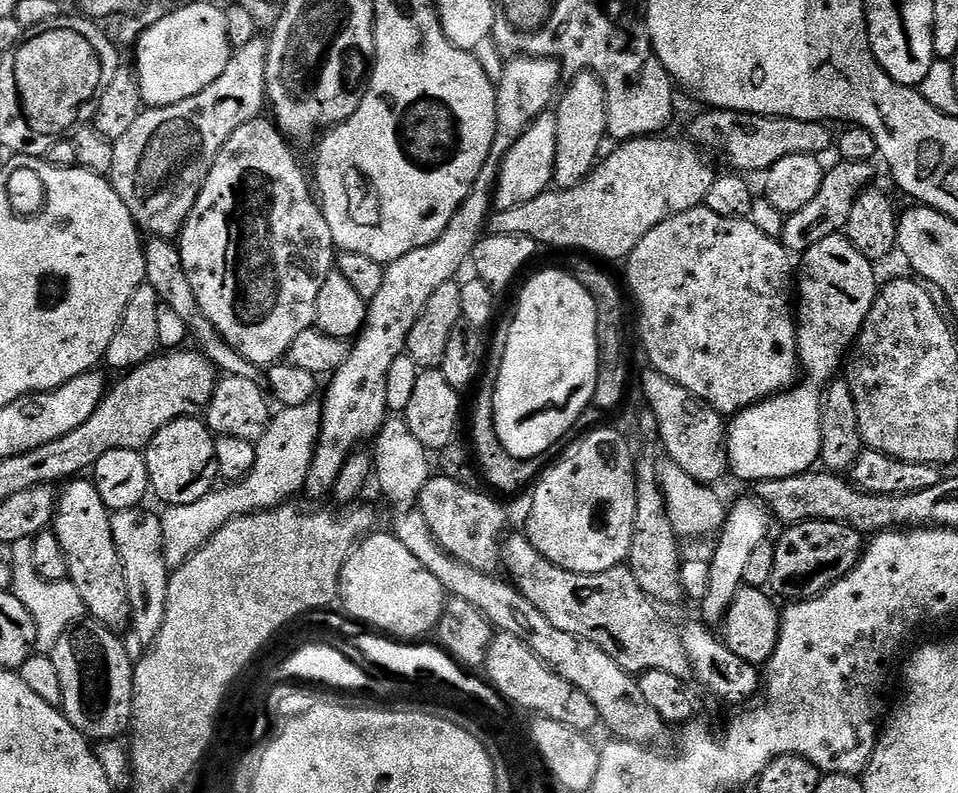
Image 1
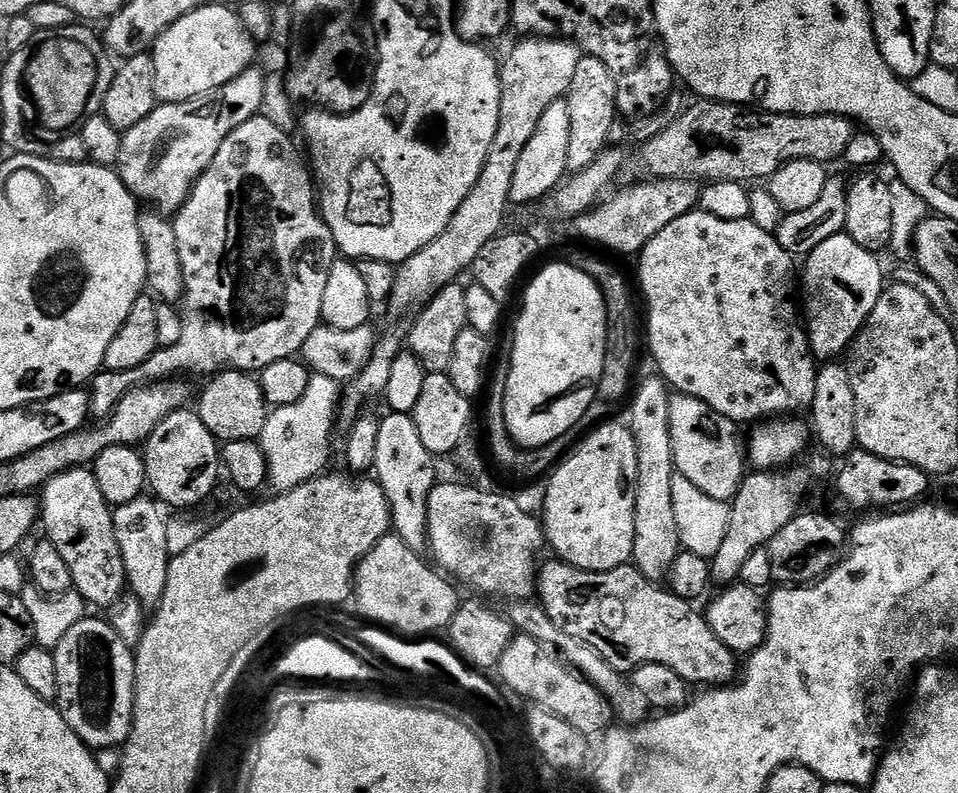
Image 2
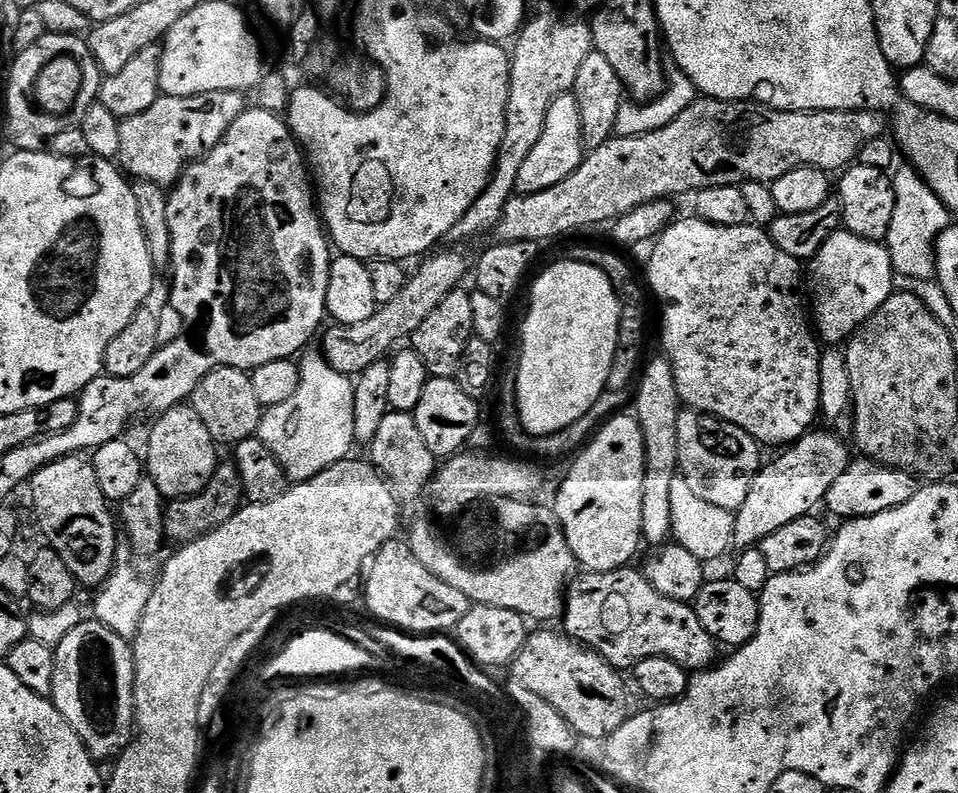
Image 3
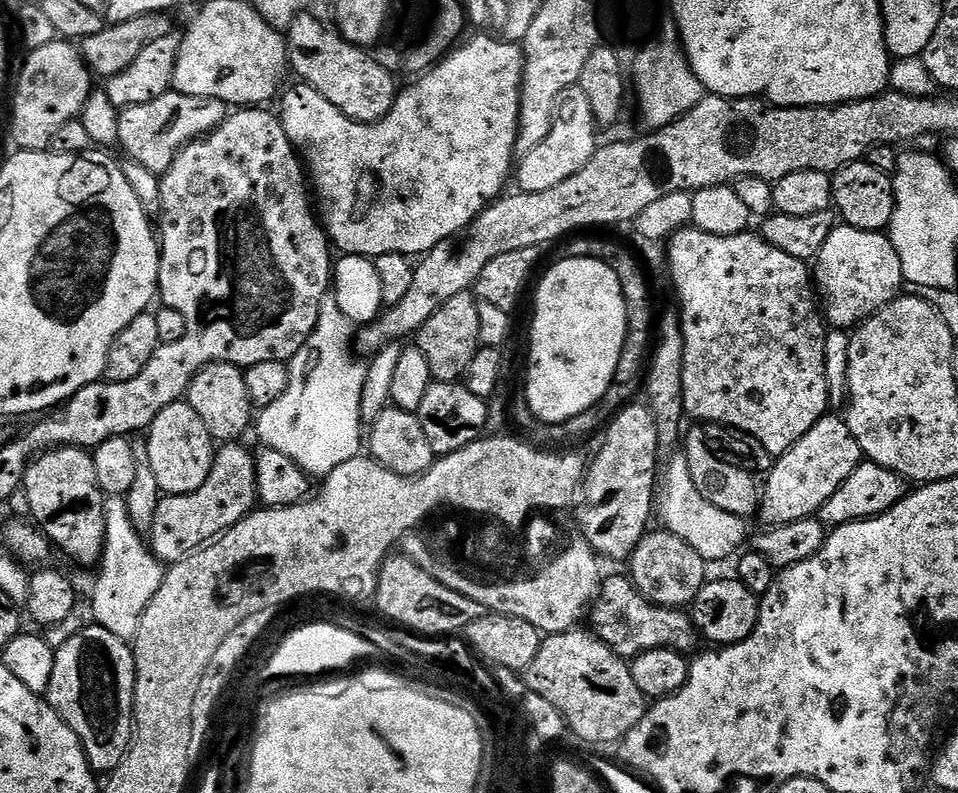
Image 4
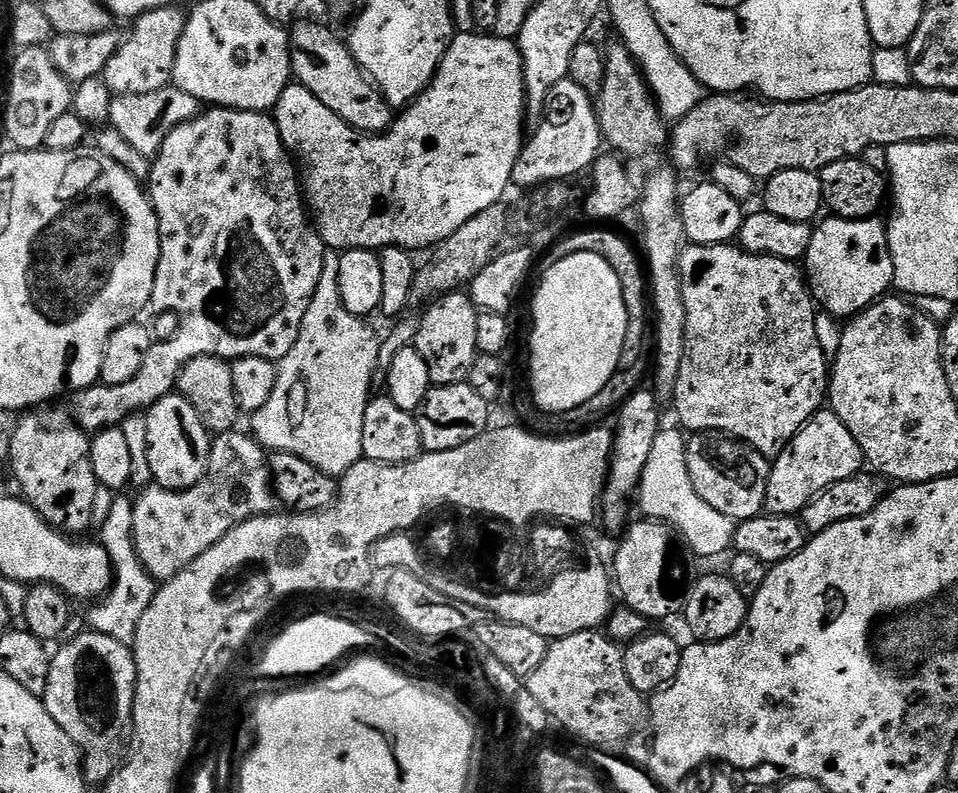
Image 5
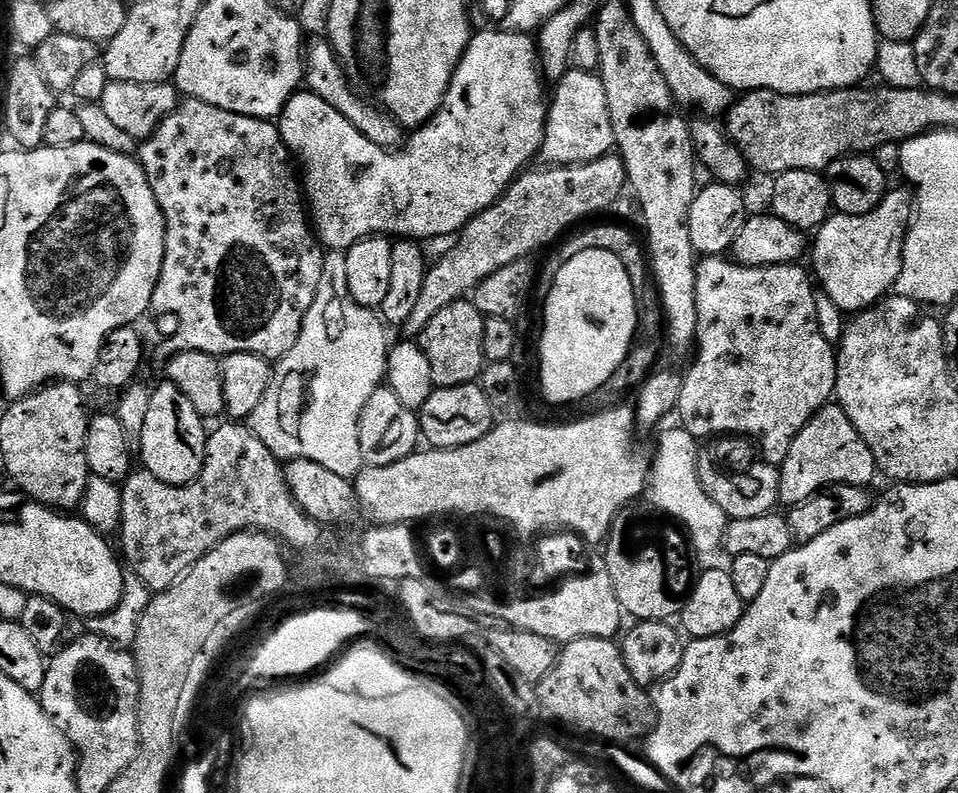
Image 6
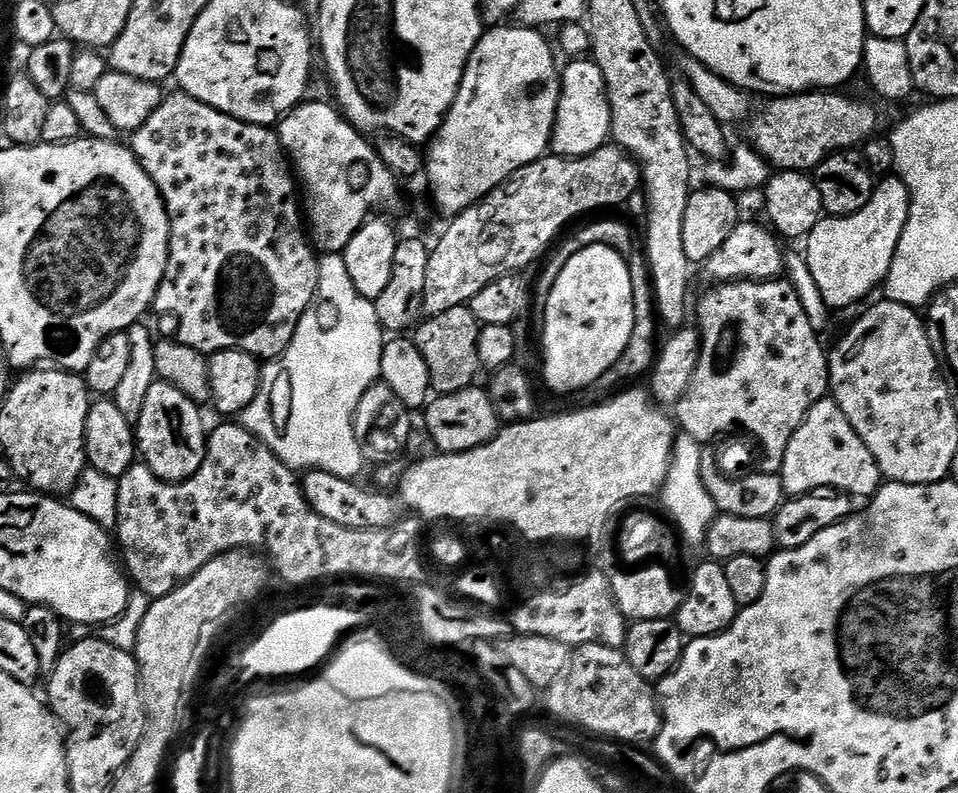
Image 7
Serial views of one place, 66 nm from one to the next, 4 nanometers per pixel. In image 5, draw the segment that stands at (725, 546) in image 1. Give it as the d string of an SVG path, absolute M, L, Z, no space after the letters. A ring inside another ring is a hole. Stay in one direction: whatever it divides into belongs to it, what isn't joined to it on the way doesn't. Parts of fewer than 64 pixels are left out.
M821 410L812 415L812 420L782 450L782 454L771 461L772 473L766 486L764 507L774 516L796 516L803 513L804 507L818 495L825 492L834 482L842 482L842 478L857 476L865 467L864 451L854 442L854 434L846 430L846 422L838 418L831 410Z

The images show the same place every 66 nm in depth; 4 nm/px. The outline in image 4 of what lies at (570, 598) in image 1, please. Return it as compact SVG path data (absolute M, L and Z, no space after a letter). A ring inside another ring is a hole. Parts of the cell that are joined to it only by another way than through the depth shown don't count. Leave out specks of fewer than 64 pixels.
M627 575L612 576L603 581L590 608L591 631L614 654L631 662L646 650L673 648L676 652L691 653L698 633L691 615L679 608L663 608L650 602L637 590Z

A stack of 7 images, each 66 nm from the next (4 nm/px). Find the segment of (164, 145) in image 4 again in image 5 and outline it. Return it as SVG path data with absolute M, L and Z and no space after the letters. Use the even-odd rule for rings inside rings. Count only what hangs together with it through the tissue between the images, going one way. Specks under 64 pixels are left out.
M169 86L162 90L154 90L154 94L113 96L108 124L122 134L139 154L152 158L159 152L162 142L166 142L170 130L182 126L188 120L193 120L195 116L200 115L201 111L201 101L178 87Z

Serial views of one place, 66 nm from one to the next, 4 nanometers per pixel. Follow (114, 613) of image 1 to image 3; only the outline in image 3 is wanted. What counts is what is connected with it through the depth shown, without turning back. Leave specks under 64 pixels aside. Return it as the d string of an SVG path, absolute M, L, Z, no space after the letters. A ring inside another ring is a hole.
M83 455L67 456L38 469L30 481L32 508L40 523L40 532L45 536L47 547L62 557L70 566L77 585L93 590L103 586L115 566L118 545L118 520L110 509L110 501L98 486L98 474Z

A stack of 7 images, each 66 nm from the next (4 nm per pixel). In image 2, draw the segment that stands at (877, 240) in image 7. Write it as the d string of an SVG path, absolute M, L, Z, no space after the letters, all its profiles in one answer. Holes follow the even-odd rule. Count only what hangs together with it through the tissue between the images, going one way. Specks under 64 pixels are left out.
M847 234L826 238L802 264L802 312L806 317L808 345L820 362L843 357L852 346L864 323L870 318L878 298L884 293L886 279L881 257L854 242Z

